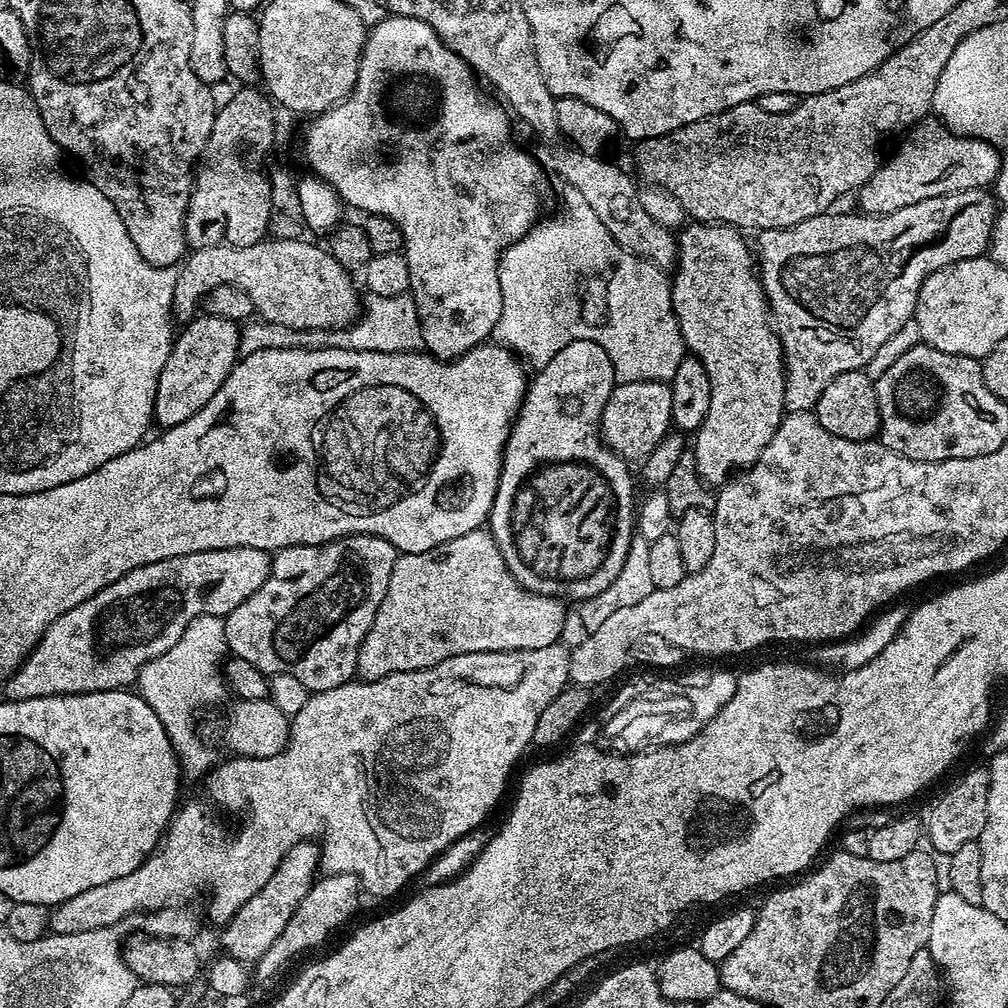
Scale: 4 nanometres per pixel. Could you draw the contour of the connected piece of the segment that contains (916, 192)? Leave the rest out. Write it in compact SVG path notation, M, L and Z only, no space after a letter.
M939 118L919 120L904 133L880 169L859 188L859 211L869 216L885 216L902 210L902 206L926 202L926 198L988 188L995 185L1001 161L1001 150L988 140L960 136Z

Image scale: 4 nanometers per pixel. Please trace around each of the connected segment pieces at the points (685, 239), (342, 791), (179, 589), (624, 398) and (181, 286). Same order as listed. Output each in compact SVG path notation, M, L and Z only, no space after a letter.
M703 222L685 223L678 236L678 259L674 265L676 277L671 277L672 308L676 311L676 321L684 339L685 349L691 355L697 356L706 366L706 374L710 374L710 414L706 414L706 422L702 422L700 429L694 433L694 451L696 453L696 469L709 486L720 486L726 478L731 477L737 470L747 470L758 462L762 450L774 438L778 426L784 420L786 409L784 406L784 348L780 344L780 333L774 327L772 314L768 306L768 299L764 293L764 284L760 281L758 260L754 255L754 248L744 241L745 233L739 228L732 228L729 224L705 224Z
M557 642L551 644L550 646L542 646L542 650L518 650L517 652L475 652L474 654L458 654L457 656L451 656L446 658L442 662L438 662L438 666L433 668L423 668L417 672L399 672L398 674L390 674L386 678L378 678L377 680L369 680L367 682L356 678L351 682L338 686L334 690L322 690L321 692L313 692L309 695L306 706L302 706L302 710L298 710L296 716L291 717L291 728L289 730L289 740L288 746L284 748L281 752L276 752L270 755L268 758L256 758L256 757L246 757L246 756L236 756L235 758L230 758L225 764L217 763L215 767L211 769L203 777L204 780L204 792L208 795L208 800L216 808L221 808L224 812L233 812L234 815L240 816L240 825L236 828L236 836L228 836L228 832L219 824L216 820L208 820L208 808L204 804L199 804L198 801L192 800L189 804L181 803L177 807L173 817L168 821L168 827L162 837L163 843L157 847L156 851L148 857L148 860L142 866L138 866L138 870L134 870L134 874L126 874L126 878L114 878L114 882L105 882L102 886L94 886L90 890L82 890L82 894L74 894L74 898L66 898L66 902L55 905L48 913L48 926L49 929L57 936L77 936L78 934L86 934L90 930L102 930L103 928L114 928L117 927L121 922L119 920L124 920L127 916L132 916L135 912L140 912L139 914L147 913L149 910L163 910L169 906L175 905L177 902L175 900L184 900L187 898L191 892L200 892L203 888L208 888L208 892L212 897L208 900L208 916L213 920L217 926L223 926L230 922L230 918L234 918L234 914L238 914L238 910L246 902L250 902L250 898L254 898L254 894L258 894L258 890L262 890L262 886L266 886L266 882L270 882L270 874L274 874L276 867L282 862L282 858L286 854L286 850L290 850L290 846L294 846L298 842L303 840L318 841L320 845L320 868L323 869L325 873L333 874L350 874L355 876L360 882L361 889L365 893L368 892L372 896L392 896L395 894L399 888L404 888L412 879L419 877L421 873L424 872L425 868L428 867L430 863L441 853L445 848L451 846L455 840L463 838L470 832L479 829L484 819L488 816L488 811L495 806L496 803L500 800L500 795L504 792L504 783L508 780L508 775L512 772L512 764L516 764L520 760L520 755L523 754L527 748L530 748L532 744L532 738L534 736L534 726L538 726L538 718L542 714L542 710L546 710L546 706L550 706L550 702L554 702L554 698L558 698L558 694L563 688L569 687L570 677L568 671L570 670L570 662L568 661L570 652L566 647L563 648L563 643Z
M257 548L202 550L194 554L182 554L174 558L166 558L162 562L150 562L146 566L130 570L130 574L118 578L118 582L114 582L102 589L98 594L86 598L86 602L74 606L74 610L66 610L66 614L62 614L62 618L55 620L46 630L46 634L37 642L36 648L24 659L24 663L21 664L19 670L8 677L3 685L3 688L5 687L3 695L9 700L25 700L35 696L65 696L66 694L105 692L115 688L127 689L129 686L135 685L136 679L140 676L142 666L146 662L166 654L166 650L170 650L170 646L174 646L174 642L178 642L178 638L182 638L182 634L186 630L186 626L190 626L190 622L201 618L223 618L229 616L238 606L242 606L242 602L246 602L246 598L250 598L250 594L254 594L254 590L258 590L262 586L262 582L266 582L266 578L271 572L272 556Z
M662 380L617 383L606 402L606 410L602 410L600 419L600 434L604 438L604 443L629 462L643 461L644 457L656 449L658 442L662 442L662 438L669 435L672 427L672 385Z
M265 238L250 246L219 244L195 249L176 273L173 317L180 322L193 319L199 300L201 303L210 290L229 284L250 294L252 307L261 321L282 323L298 331L348 328L362 312L362 296L356 293L353 273L341 266L331 251L323 252L318 245L307 242L304 238Z

